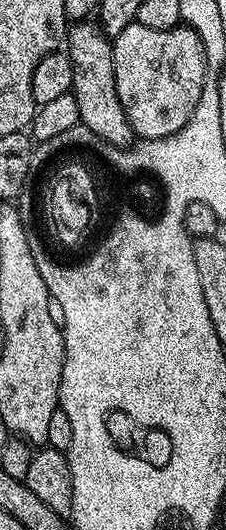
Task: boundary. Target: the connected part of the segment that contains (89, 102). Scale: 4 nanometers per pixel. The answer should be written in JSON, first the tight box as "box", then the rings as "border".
{"box":[65,19,135,147],"border":[[[85,19],[68,27],[65,44],[73,62],[71,91],[77,98],[80,123],[96,132],[107,143],[122,147],[129,146],[134,141],[135,135],[117,94],[117,82],[113,74],[112,41],[98,23]]]}

